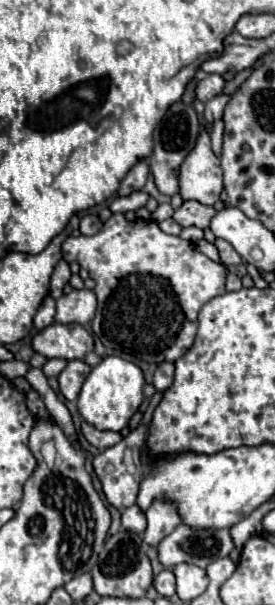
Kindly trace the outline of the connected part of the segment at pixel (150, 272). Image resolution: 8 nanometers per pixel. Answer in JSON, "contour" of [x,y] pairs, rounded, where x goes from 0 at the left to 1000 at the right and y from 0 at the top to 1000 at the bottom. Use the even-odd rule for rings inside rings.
{"contour":[[[407,354],[393,367],[378,367],[371,380],[342,390],[255,390],[225,403],[225,423],[240,433],[284,433],[298,443],[327,450],[327,460],[349,466],[356,512],[335,529],[342,555],[385,572],[429,582],[458,582],[524,598],[640,598],[691,579],[720,545],[720,516],[727,509],[815,486],[829,443],[800,433],[764,430],[713,407],[655,390],[625,390],[582,380],[582,374],[553,364],[487,364],[465,367],[451,354]]]}

